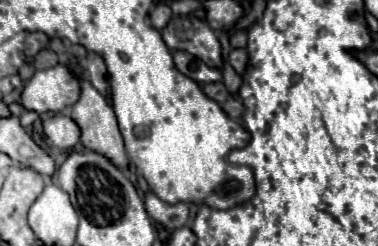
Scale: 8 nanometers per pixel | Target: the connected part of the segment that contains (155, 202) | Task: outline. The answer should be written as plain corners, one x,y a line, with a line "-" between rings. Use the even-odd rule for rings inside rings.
148,192
144,206
146,206
146,212
152,218
152,222
166,230
176,230
176,228
182,228
188,224
188,206
186,204
172,206
172,204
160,200
154,192

